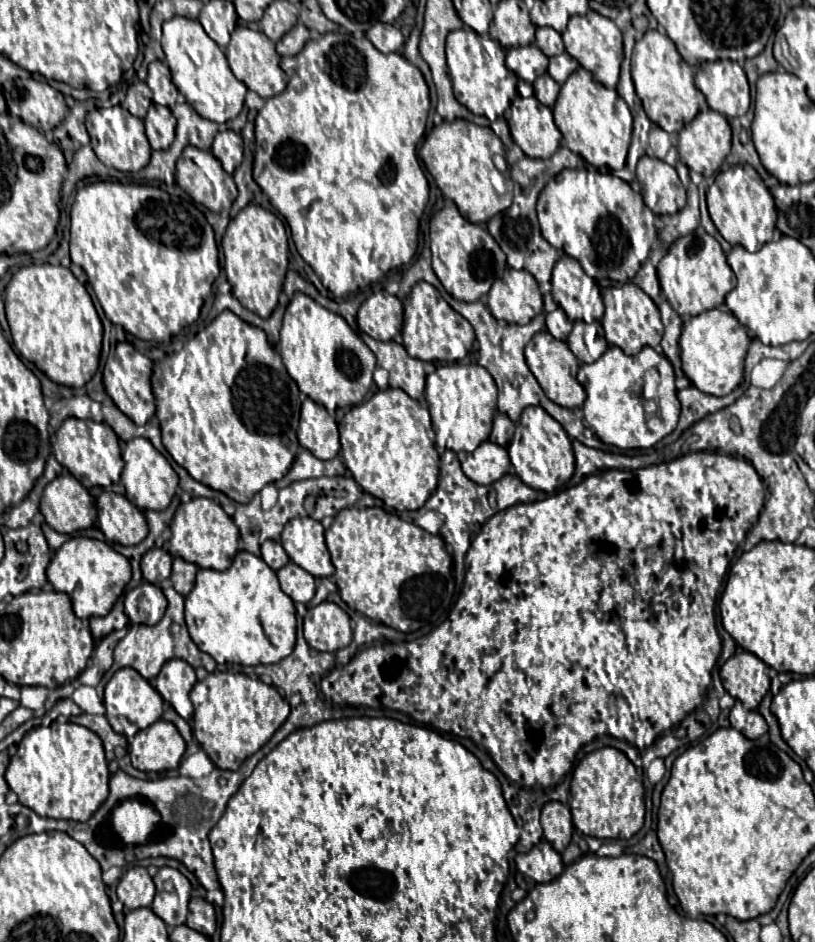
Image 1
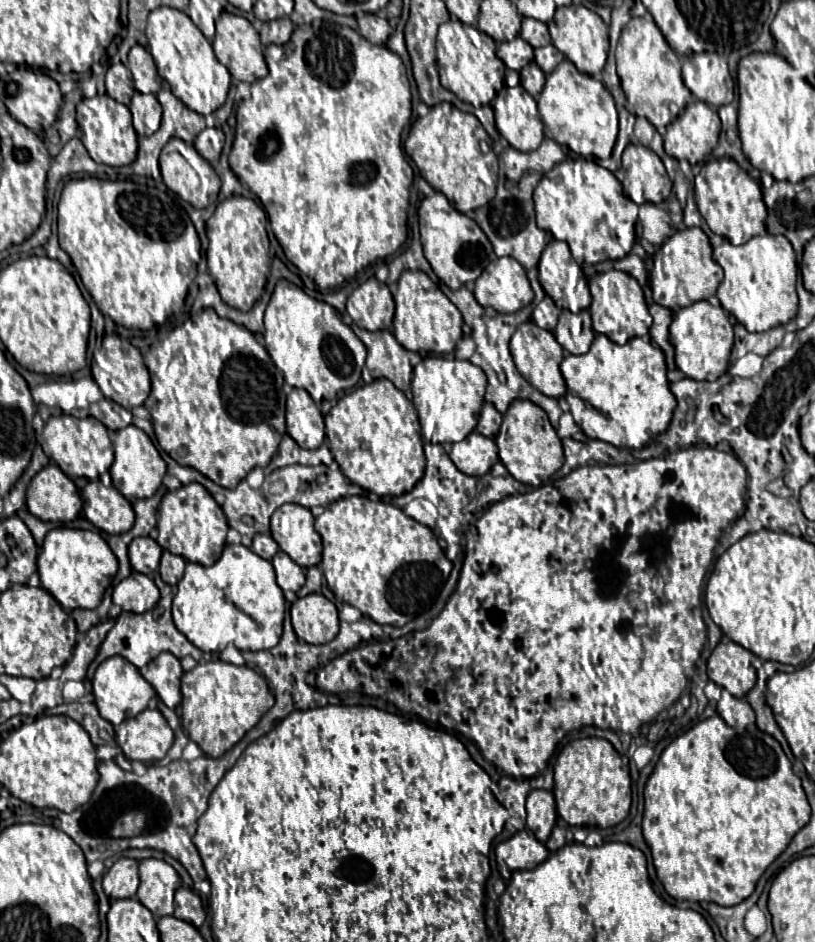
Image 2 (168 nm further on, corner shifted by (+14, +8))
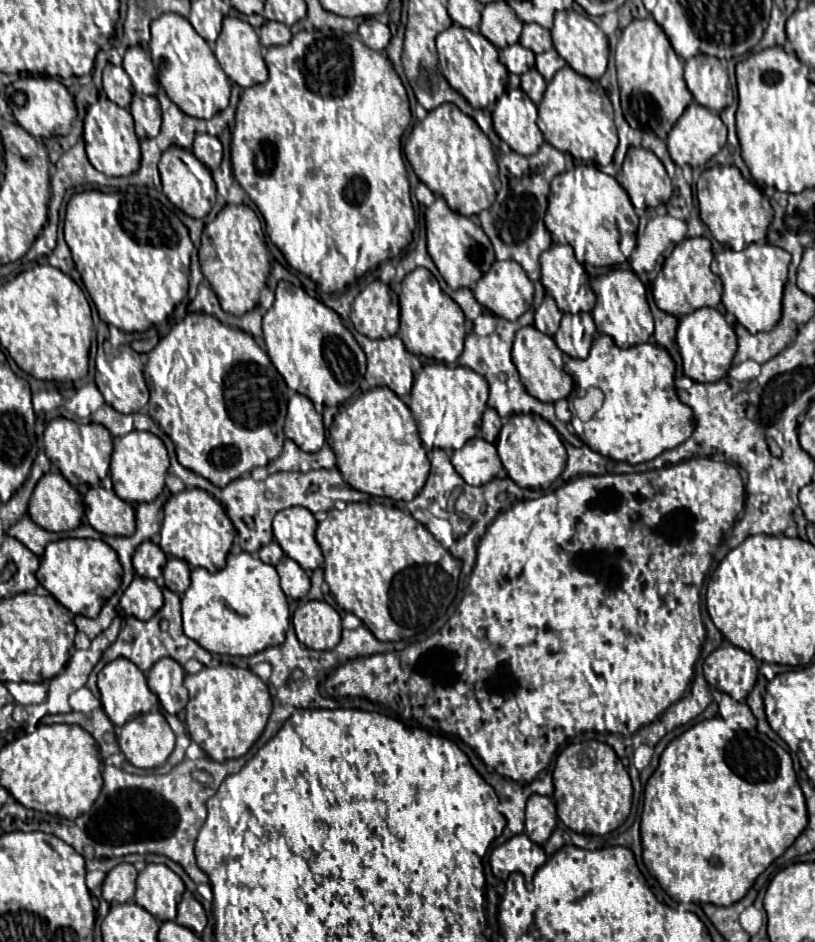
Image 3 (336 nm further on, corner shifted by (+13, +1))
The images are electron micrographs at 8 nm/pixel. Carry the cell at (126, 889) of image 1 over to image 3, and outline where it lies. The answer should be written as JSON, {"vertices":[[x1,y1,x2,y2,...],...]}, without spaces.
{"vertices":[[118,864,112,868,102,884,102,898,106,902,132,902,136,890,136,868,132,864]]}

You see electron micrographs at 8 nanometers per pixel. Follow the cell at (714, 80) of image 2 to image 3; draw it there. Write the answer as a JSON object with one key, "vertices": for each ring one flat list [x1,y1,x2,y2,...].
{"vertices":[[694,56,684,66,684,80,694,100,714,112,728,106,728,72,718,58]]}

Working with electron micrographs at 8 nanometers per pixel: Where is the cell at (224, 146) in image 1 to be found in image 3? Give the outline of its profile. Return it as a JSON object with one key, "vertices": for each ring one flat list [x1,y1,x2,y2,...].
{"vertices":[[198,134,194,138,192,144,192,152,194,156,198,156,198,160,202,160,202,164,206,164,210,170,216,170,222,162,222,144,216,136,210,134]]}

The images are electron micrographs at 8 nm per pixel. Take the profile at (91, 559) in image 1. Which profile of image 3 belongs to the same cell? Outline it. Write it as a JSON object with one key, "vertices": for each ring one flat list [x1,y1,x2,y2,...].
{"vertices":[[62,538,46,546,36,578,66,610,72,614,84,612,86,618,96,618,106,598,120,588,122,564,116,552,102,540]]}

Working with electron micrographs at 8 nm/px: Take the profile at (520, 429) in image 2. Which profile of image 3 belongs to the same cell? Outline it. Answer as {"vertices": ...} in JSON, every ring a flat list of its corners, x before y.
{"vertices":[[514,414,508,424,502,428,496,440,498,456,508,472,508,476,520,486,530,490,548,490,550,484,566,468,566,450,564,444,550,422,538,414]]}

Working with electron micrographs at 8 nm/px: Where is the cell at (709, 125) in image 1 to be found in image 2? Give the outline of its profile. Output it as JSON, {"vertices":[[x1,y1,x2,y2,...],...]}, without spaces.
{"vertices":[[703,101,689,103,673,123,667,125,665,153,675,159,687,159,691,165,703,161,717,145,721,119,715,109]]}

